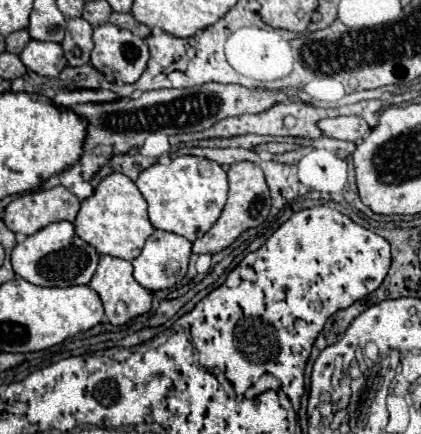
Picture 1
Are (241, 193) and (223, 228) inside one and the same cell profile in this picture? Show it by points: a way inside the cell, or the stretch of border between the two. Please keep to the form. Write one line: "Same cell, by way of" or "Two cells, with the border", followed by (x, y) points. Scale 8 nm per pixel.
Same cell, by way of (235, 213)

